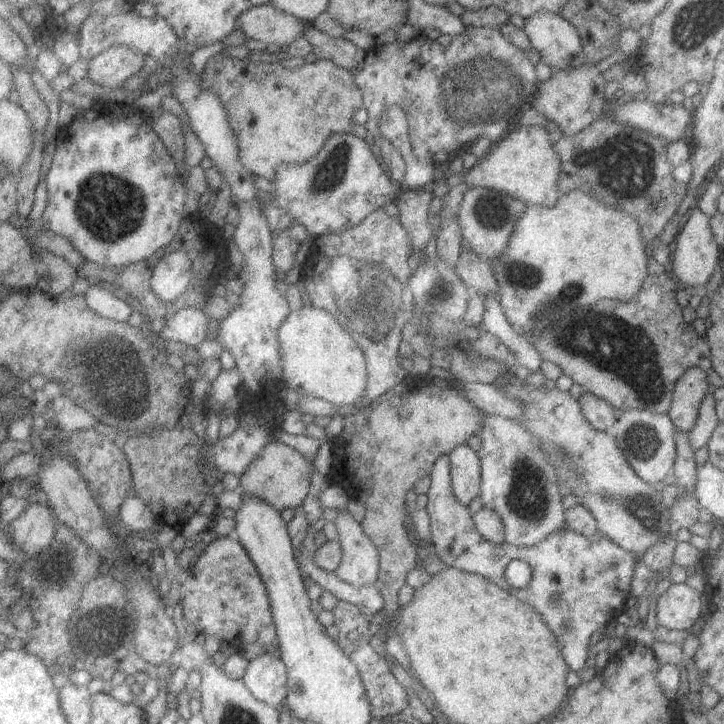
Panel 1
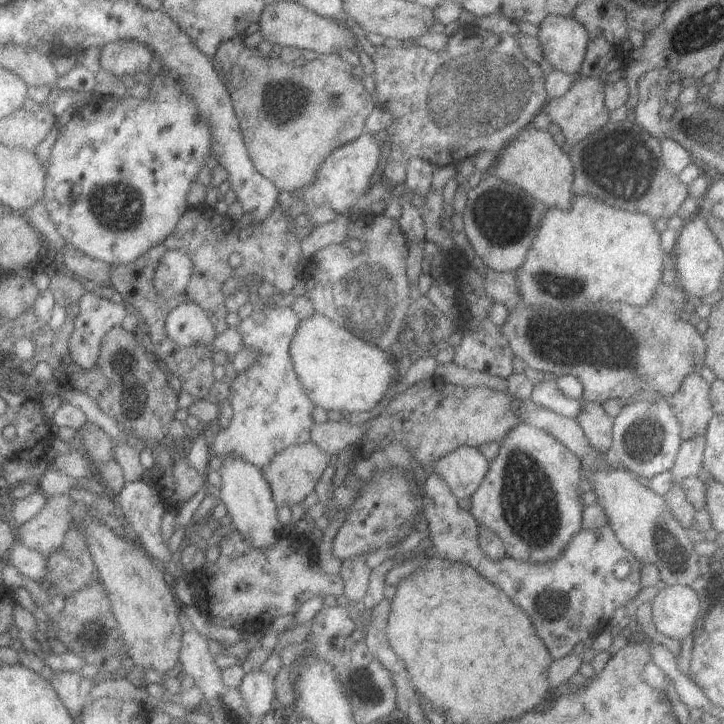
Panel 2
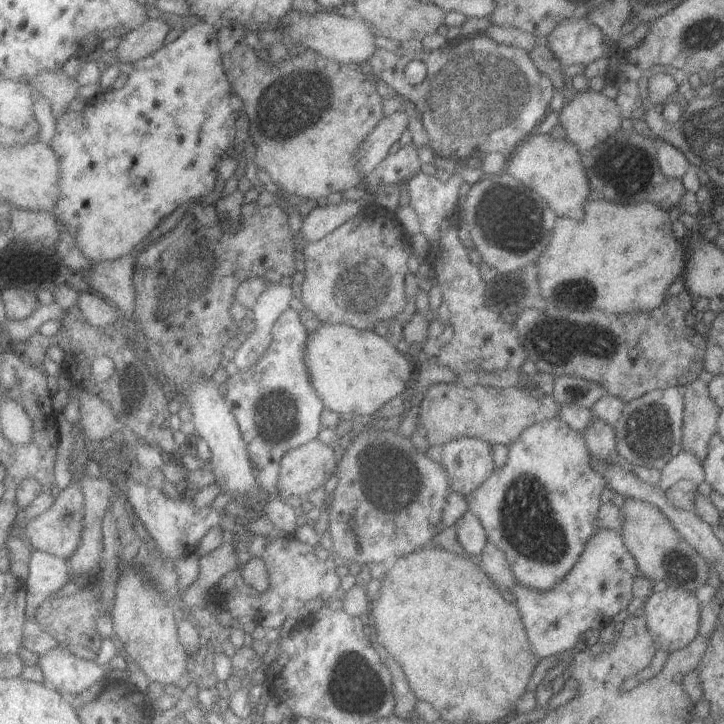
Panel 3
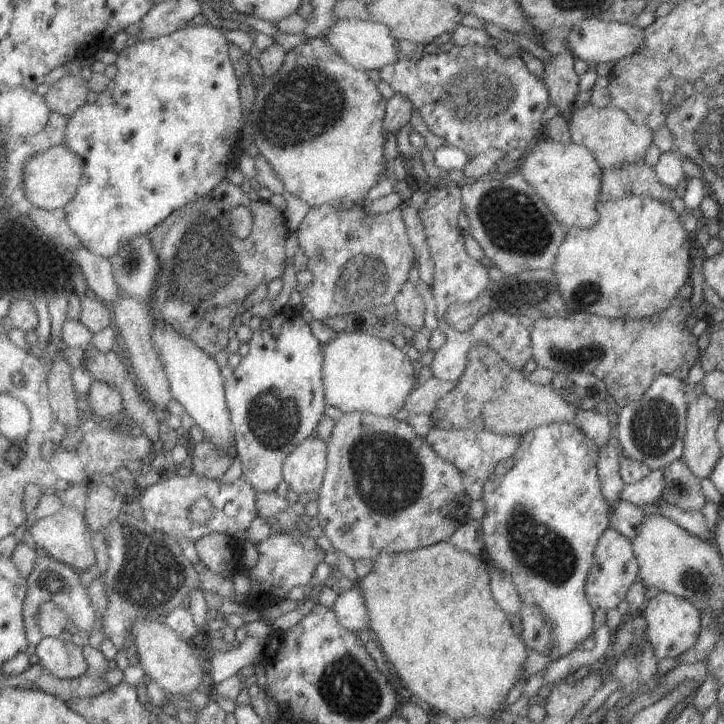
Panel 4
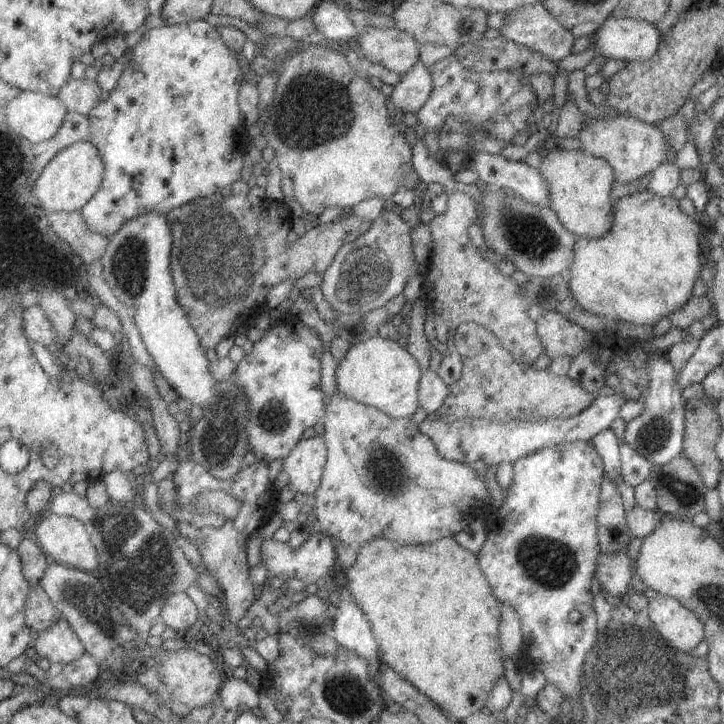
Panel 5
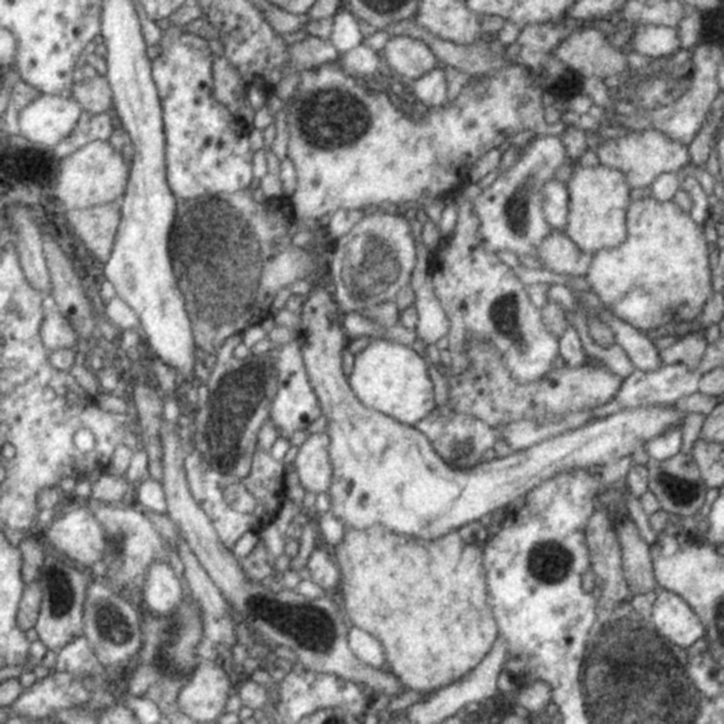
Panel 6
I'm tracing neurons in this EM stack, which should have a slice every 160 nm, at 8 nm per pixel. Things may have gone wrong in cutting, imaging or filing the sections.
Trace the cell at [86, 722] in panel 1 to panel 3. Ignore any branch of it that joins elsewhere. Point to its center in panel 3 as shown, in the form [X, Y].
[71, 675]

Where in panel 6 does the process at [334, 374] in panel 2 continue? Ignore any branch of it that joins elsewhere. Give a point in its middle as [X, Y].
[389, 378]

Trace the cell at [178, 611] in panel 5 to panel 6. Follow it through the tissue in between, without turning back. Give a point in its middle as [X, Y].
[163, 593]

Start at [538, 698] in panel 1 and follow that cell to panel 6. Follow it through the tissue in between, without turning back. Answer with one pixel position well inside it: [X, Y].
[425, 601]

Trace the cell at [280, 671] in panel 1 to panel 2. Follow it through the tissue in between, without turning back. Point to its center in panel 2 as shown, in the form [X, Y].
[257, 688]

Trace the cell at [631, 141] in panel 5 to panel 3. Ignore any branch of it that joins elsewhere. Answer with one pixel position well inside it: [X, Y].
[589, 119]

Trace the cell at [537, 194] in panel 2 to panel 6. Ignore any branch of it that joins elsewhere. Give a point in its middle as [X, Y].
[599, 197]

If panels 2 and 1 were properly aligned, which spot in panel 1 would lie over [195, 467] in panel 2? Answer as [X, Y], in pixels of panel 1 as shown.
[195, 467]

